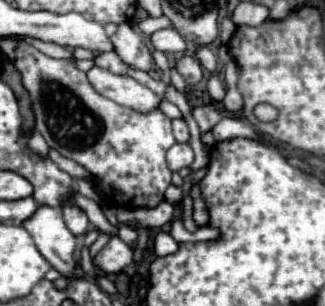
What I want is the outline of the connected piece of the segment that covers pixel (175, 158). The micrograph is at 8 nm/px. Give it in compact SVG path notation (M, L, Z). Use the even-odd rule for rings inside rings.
M175 143L167 151L167 165L171 171L181 171L193 163L193 149L189 143Z

